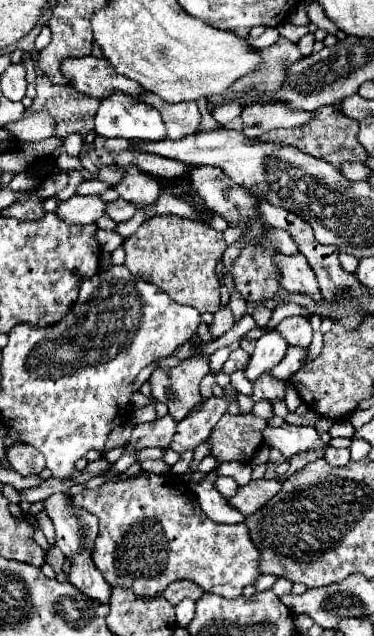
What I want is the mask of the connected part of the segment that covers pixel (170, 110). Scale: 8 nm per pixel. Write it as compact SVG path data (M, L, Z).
M145 93L145 103L155 107L161 113L163 123L167 125L171 139L181 139L185 135L193 135L193 133L199 131L201 113L199 113L195 101L171 105L171 103L165 103L161 97L157 97L153 93Z

